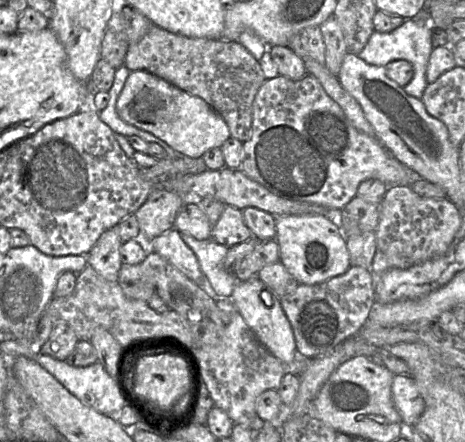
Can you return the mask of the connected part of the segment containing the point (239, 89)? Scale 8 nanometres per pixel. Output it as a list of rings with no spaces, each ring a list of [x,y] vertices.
[[[152,24],[143,37],[129,43],[124,65],[130,71],[150,72],[202,98],[222,116],[230,136],[241,142],[250,138],[253,101],[266,78],[259,61],[238,41],[188,37]]]

